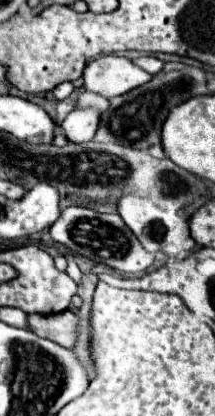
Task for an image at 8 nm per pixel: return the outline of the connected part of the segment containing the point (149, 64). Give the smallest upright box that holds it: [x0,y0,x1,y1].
[132,56,162,74]

